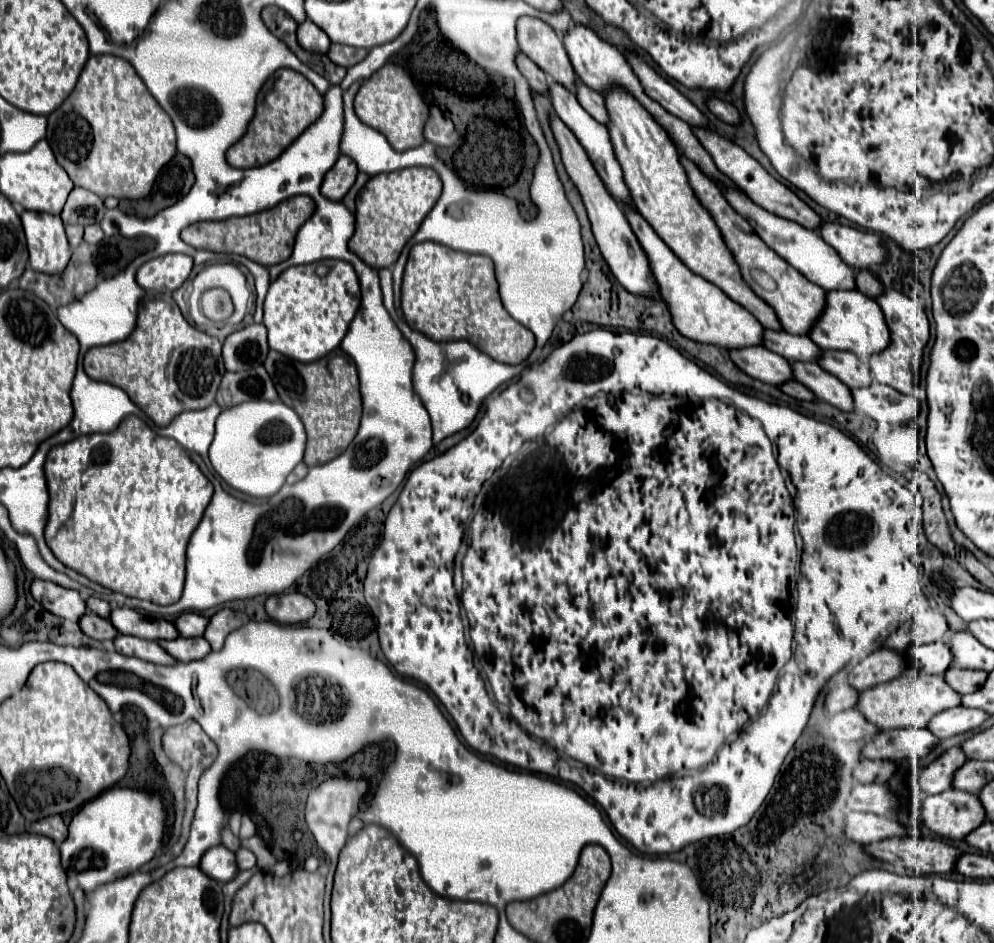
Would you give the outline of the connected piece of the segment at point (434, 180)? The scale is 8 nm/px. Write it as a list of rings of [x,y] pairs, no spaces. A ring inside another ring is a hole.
[[[405,168],[369,178],[355,200],[355,232],[349,240],[349,250],[371,268],[393,266],[439,196],[441,180],[433,168]]]

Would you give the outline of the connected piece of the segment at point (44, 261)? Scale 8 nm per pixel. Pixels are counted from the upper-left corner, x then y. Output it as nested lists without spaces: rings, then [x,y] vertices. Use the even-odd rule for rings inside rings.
[[[25,210],[21,214],[21,222],[27,238],[31,268],[47,274],[63,272],[69,262],[71,248],[61,218],[55,214]]]

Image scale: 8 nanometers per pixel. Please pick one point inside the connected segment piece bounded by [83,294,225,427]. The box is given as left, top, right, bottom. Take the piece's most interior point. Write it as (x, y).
(166, 366)

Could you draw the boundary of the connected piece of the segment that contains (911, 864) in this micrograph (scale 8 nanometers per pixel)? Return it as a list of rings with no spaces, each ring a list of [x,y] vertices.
[[[903,836],[903,838],[887,838],[887,840],[879,840],[873,844],[865,844],[863,852],[873,856],[877,860],[885,862],[894,868],[894,873],[899,875],[919,876],[929,874],[943,874],[953,870],[953,864],[959,856],[959,850],[943,844],[939,840],[931,840],[931,838],[913,838],[913,836]]]

